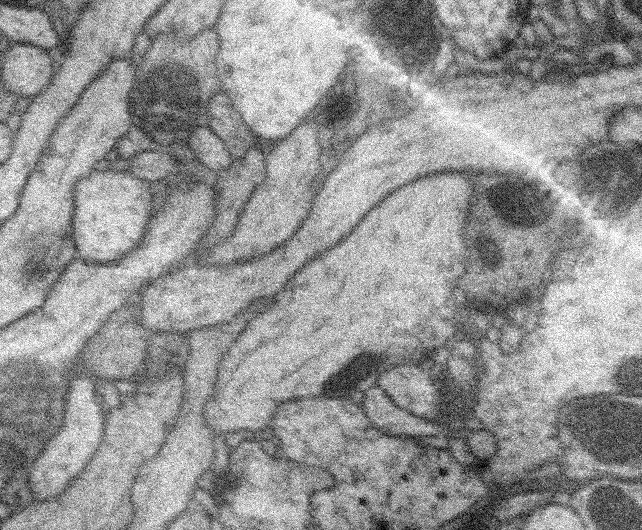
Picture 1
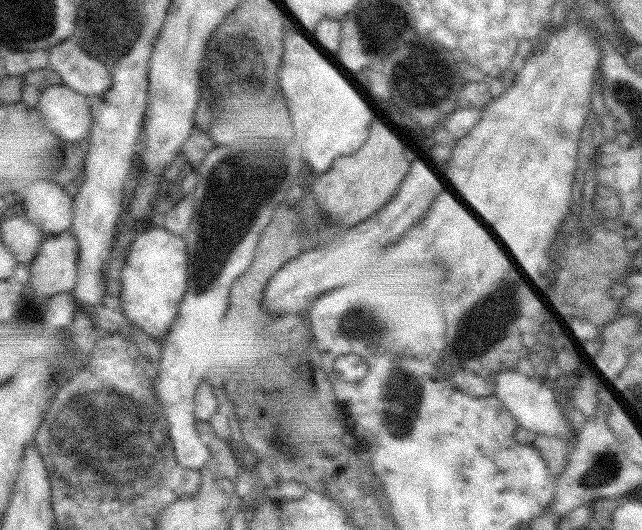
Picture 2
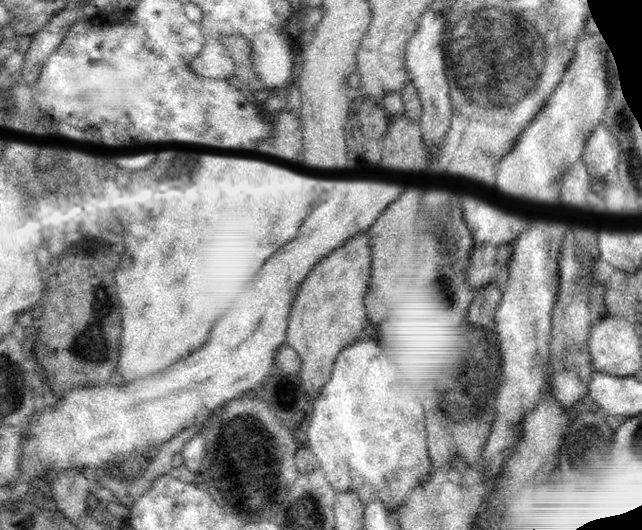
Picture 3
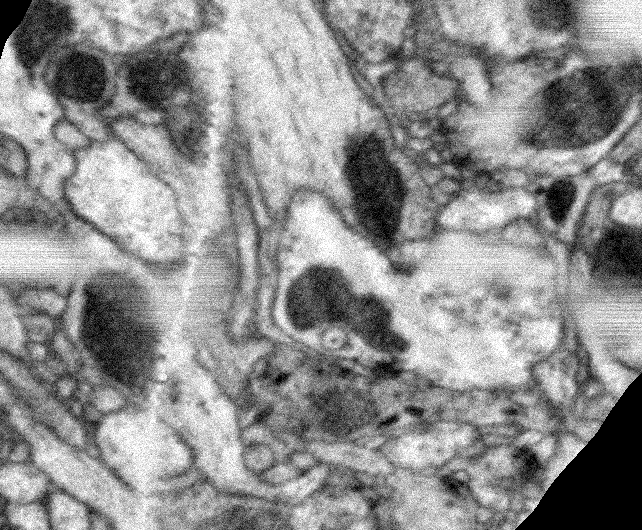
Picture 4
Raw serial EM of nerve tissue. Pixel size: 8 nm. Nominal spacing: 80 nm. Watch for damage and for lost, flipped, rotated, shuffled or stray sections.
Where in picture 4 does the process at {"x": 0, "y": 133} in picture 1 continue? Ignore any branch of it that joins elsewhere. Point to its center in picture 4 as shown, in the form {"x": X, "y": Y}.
{"x": 19, "y": 482}

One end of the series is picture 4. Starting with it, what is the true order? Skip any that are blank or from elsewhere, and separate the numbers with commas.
4, 2, 3, 1

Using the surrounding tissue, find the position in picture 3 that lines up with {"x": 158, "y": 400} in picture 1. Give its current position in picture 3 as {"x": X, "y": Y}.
{"x": 364, "y": 103}

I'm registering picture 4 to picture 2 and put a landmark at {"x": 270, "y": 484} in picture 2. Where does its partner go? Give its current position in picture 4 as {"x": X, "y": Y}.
{"x": 366, "y": 447}

